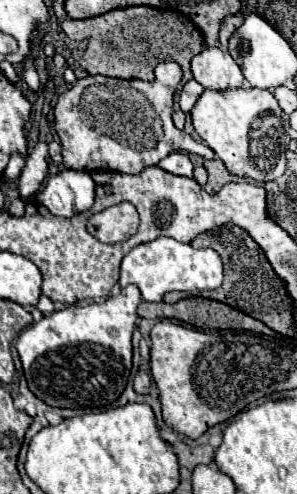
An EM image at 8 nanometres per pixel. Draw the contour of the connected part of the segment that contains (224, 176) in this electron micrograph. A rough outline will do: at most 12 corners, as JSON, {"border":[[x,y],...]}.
{"border":[[207,160],[207,192],[217,192],[235,176],[221,160]]}

